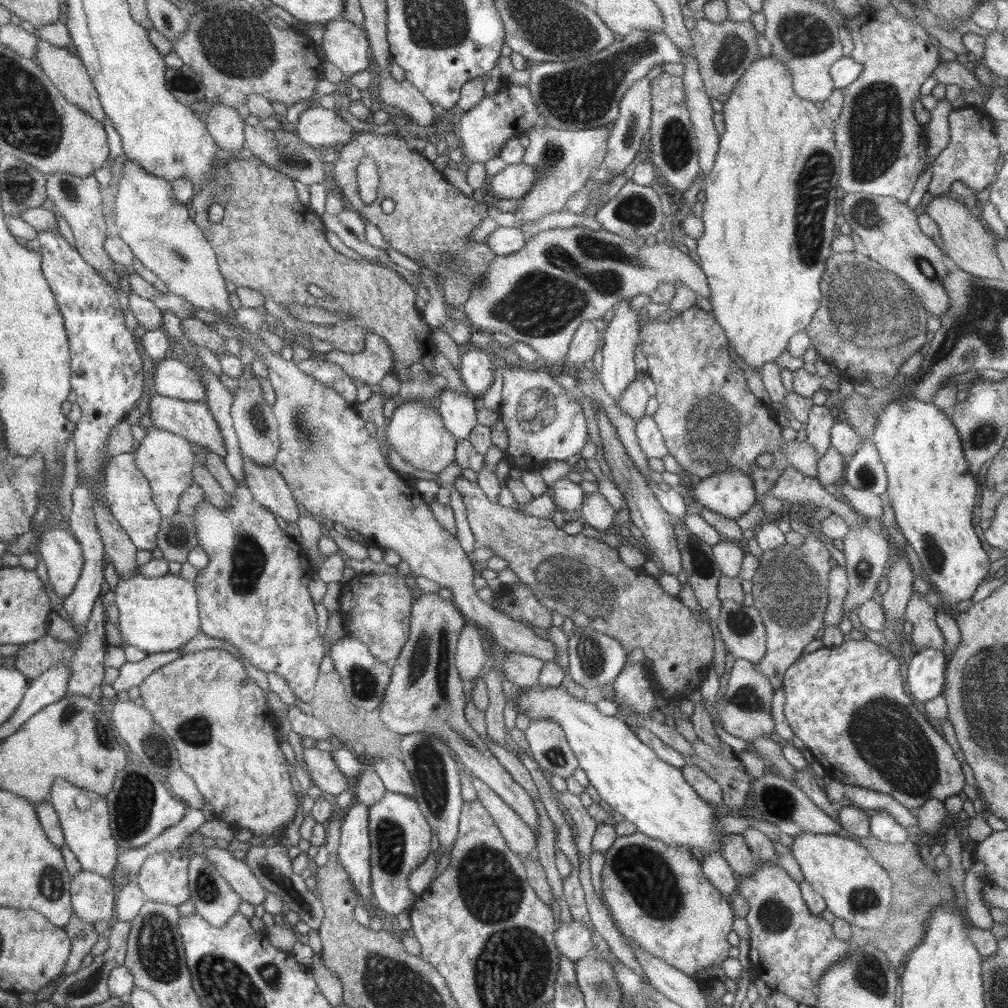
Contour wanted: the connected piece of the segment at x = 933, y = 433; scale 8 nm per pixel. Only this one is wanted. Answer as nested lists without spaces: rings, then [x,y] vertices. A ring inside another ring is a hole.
[[[908,398],[908,400],[897,400],[896,403],[887,404],[887,407],[882,409],[882,412],[878,415],[878,424],[876,424],[874,434],[872,434],[870,440],[874,442],[886,470],[888,485],[884,496],[885,500],[888,501],[891,504],[892,509],[894,509],[896,515],[895,519],[898,526],[901,528],[902,534],[905,536],[906,540],[912,544],[912,548],[916,551],[918,560],[923,567],[923,576],[930,584],[932,584],[934,590],[941,594],[943,604],[955,606],[963,600],[969,600],[976,588],[978,588],[978,585],[983,583],[983,579],[990,570],[991,562],[988,553],[984,551],[982,543],[980,543],[980,538],[976,535],[974,526],[972,525],[972,511],[974,506],[976,506],[975,498],[978,488],[973,476],[968,472],[968,464],[966,464],[964,452],[962,452],[962,444],[960,444],[961,438],[958,437],[958,432],[956,432],[954,424],[950,421],[950,414],[941,411],[932,402],[924,402],[913,398]]]

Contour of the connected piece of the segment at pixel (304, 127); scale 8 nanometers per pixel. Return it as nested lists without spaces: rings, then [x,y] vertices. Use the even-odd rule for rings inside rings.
[[[320,105],[310,106],[300,113],[299,121],[297,122],[297,130],[295,132],[308,146],[317,148],[321,152],[336,144],[344,145],[350,142],[357,133],[349,122],[340,118],[339,115],[336,115],[335,109],[321,107]]]

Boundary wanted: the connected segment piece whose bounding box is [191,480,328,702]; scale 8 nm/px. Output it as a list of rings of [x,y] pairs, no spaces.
[[[242,480],[236,483],[236,491],[225,497],[226,509],[218,509],[204,500],[191,516],[197,528],[199,545],[207,552],[209,562],[206,568],[198,571],[193,581],[198,595],[201,630],[212,638],[233,644],[252,666],[280,675],[300,702],[310,702],[321,673],[320,662],[326,652],[324,643],[328,639],[318,633],[315,604],[307,587],[315,577],[313,566],[302,546],[282,529],[275,514],[254,501]]]

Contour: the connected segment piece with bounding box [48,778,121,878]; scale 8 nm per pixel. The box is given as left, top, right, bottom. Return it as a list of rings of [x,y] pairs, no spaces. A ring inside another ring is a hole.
[[[57,778],[48,798],[57,812],[65,845],[75,854],[84,871],[97,872],[108,878],[116,866],[120,847],[109,827],[109,810],[104,795],[78,788],[66,779]]]

